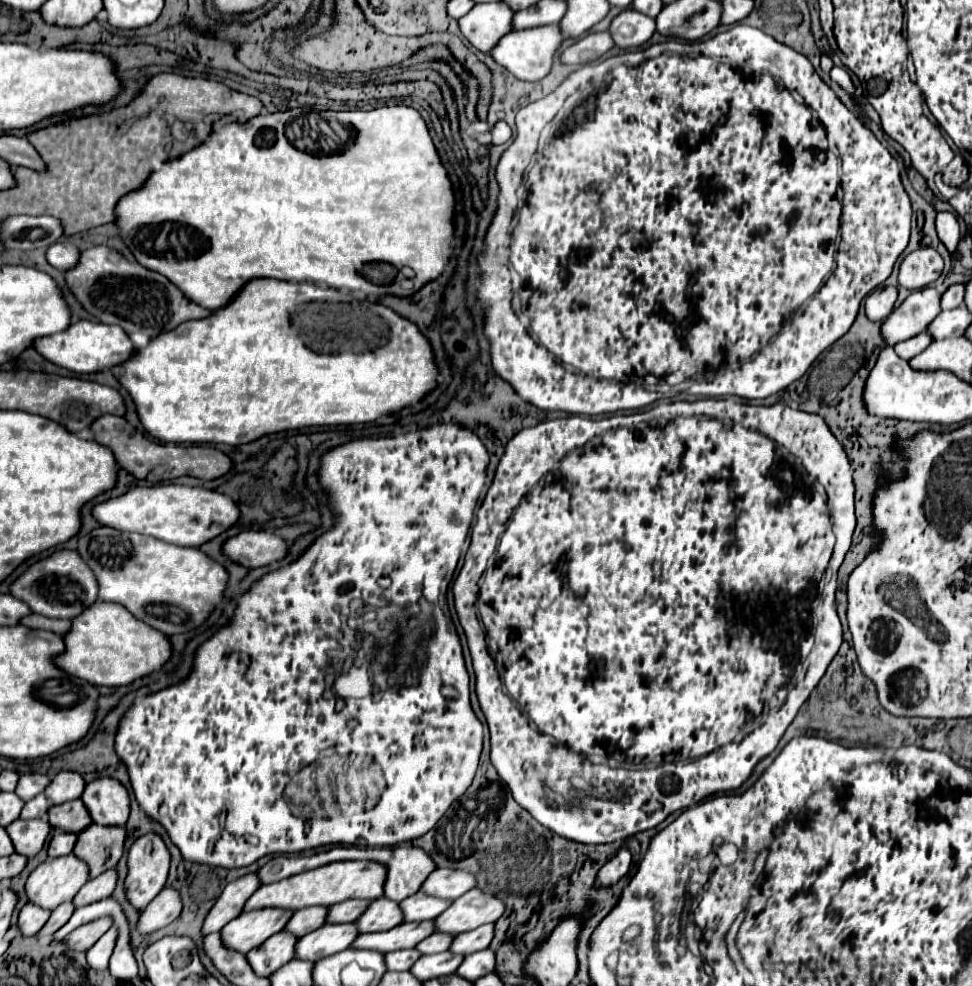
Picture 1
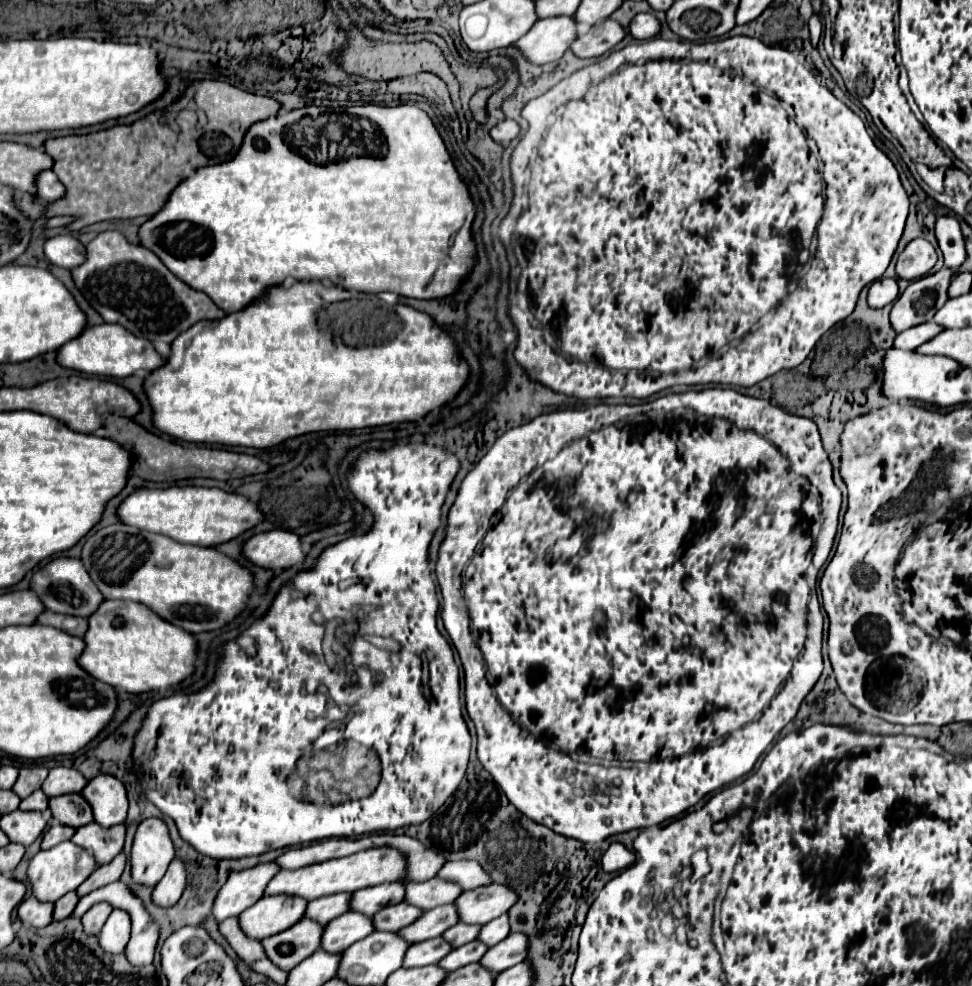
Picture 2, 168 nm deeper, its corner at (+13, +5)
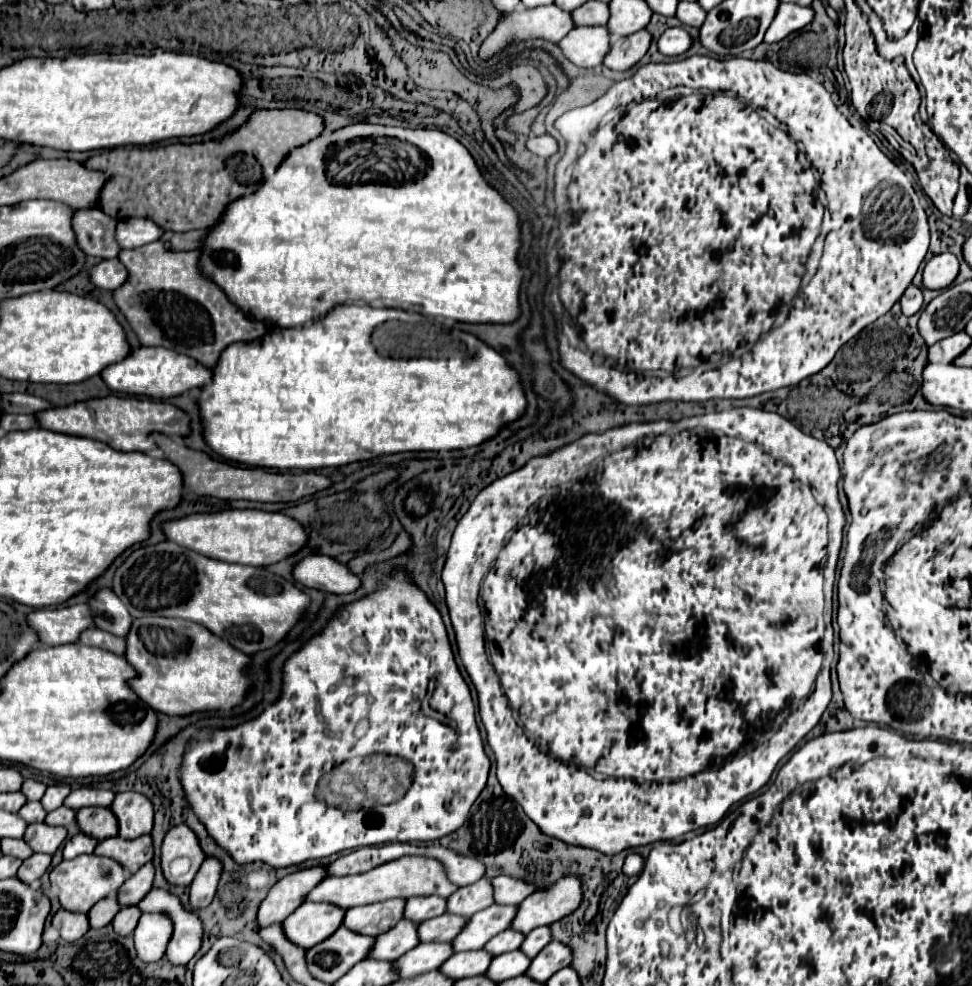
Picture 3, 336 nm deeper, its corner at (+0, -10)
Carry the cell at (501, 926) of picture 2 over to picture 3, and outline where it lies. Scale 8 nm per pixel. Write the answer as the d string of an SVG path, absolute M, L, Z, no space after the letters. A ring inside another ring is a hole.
M537 927L525 937L525 943L521 945L521 951L525 951L525 955L529 955L533 959L537 955L537 951L541 951L551 939L553 939L551 937L551 927Z

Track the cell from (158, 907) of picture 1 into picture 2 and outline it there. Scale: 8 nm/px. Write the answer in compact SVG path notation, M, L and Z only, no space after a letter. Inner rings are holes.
M174 858L172 864L168 866L168 872L164 874L164 878L152 890L152 904L158 908L174 906L178 902L178 898L182 896L184 884L186 884L184 864L180 864L180 860Z

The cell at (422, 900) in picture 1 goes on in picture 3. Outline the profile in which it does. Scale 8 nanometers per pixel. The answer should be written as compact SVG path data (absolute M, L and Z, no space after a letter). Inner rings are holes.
M483 877L477 883L461 887L457 893L453 893L449 897L449 911L447 913L473 917L477 911L483 911L493 903L495 903L493 901L493 885L487 877Z

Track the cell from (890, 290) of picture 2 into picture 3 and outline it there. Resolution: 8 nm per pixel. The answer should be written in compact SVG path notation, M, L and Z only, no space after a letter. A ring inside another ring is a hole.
M911 285L899 303L901 303L901 309L905 315L915 315L923 307L923 289Z

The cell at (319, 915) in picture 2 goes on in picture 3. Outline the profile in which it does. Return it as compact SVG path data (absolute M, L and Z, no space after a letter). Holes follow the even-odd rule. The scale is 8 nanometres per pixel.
M387 899L371 905L351 907L345 915L343 927L359 931L361 935L381 935L403 919L405 903L407 899Z

